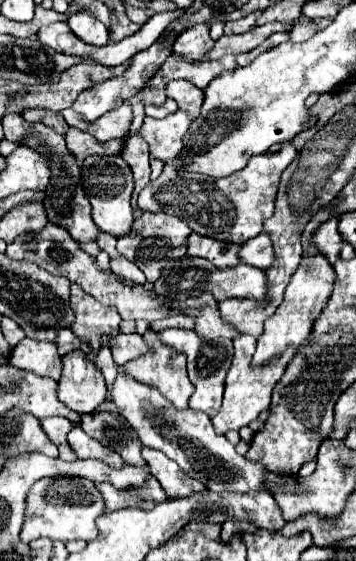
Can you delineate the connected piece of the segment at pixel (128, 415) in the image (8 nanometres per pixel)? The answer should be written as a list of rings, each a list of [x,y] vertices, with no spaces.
[[[119,372],[111,386],[111,402],[117,406],[117,412],[135,428],[139,440],[145,446],[165,452],[167,458],[175,460],[183,472],[201,480],[209,490],[221,492],[247,492],[265,488],[263,474],[267,472],[261,464],[239,456],[233,444],[213,430],[213,424],[207,414],[195,412],[191,408],[177,410],[157,388],[139,384],[135,378]]]

